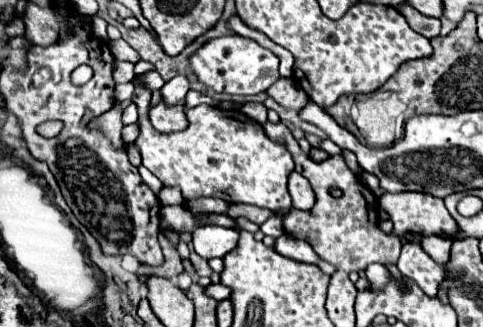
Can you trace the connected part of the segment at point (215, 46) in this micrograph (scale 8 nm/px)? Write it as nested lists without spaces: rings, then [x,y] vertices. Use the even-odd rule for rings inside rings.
[[[231,35],[231,37],[219,37],[203,45],[193,57],[191,67],[197,73],[199,81],[207,87],[215,89],[217,93],[229,93],[229,95],[257,95],[267,91],[277,79],[279,79],[279,59],[269,51],[257,45],[255,41]]]

